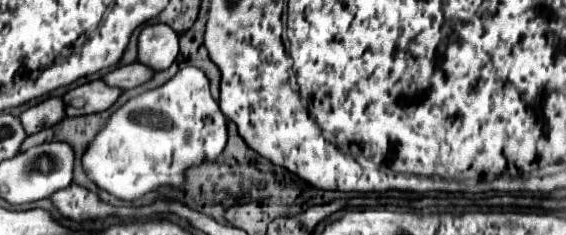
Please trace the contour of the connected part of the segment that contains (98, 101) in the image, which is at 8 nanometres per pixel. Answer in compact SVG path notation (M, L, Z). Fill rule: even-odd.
M100 79L74 87L68 93L64 93L64 97L62 97L62 101L66 105L66 117L104 111L118 99L120 93L122 93L120 89L108 87Z

